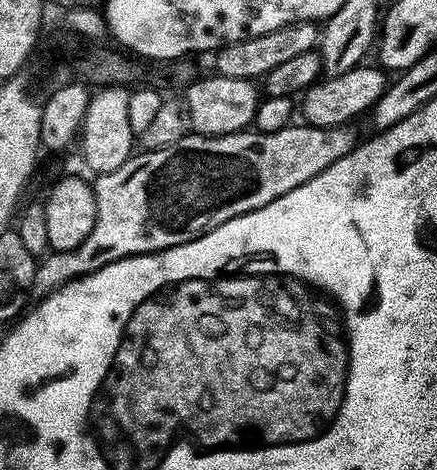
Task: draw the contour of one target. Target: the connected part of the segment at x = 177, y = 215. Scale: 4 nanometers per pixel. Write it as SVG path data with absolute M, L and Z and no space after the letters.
M288 124L270 134L260 133L253 128L212 136L193 132L181 137L172 146L149 148L144 151L146 154L134 153L110 174L96 175L92 187L97 215L87 240L75 250L53 252L50 258L42 257L33 281L34 287L46 286L44 289L52 292L66 282L103 268L109 262L117 262L134 254L156 254L158 250L195 240L203 236L206 230L213 230L235 216L263 208L271 204L271 200L319 176L319 172L349 153L359 142L356 132L348 130L350 127L345 124L332 128L300 125Z

